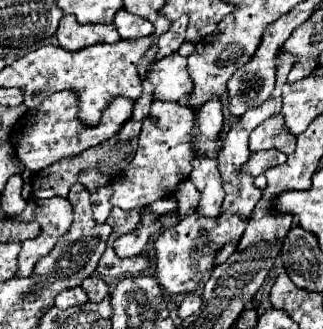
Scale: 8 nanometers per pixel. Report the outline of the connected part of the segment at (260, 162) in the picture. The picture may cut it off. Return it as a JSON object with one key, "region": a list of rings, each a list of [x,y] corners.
{"region":[[[268,149],[268,151],[254,151],[250,155],[250,159],[242,165],[242,173],[246,175],[260,175],[262,171],[274,167],[274,165],[282,165],[286,161],[286,155],[278,149]]]}

